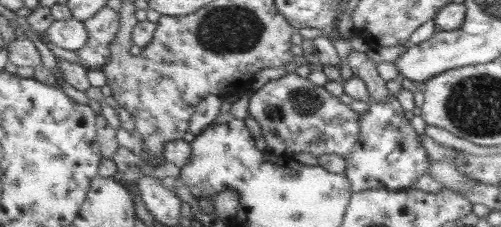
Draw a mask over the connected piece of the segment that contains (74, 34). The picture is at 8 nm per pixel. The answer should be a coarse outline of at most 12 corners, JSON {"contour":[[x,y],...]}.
{"contour":[[78,19],[57,20],[46,34],[65,50],[80,51],[90,34]]}

